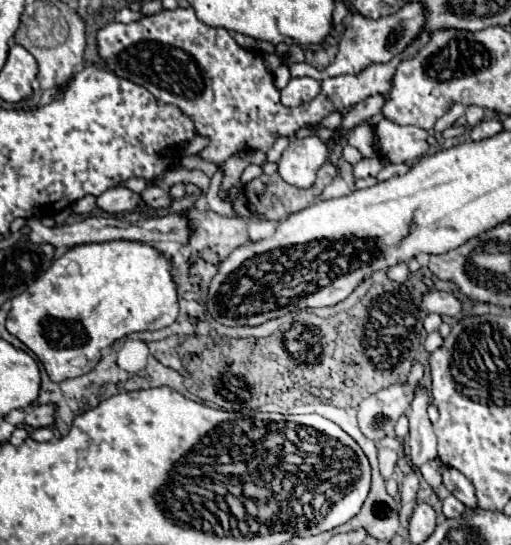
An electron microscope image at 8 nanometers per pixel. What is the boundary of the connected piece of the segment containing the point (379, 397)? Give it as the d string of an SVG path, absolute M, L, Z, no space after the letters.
M413 364L408 375L405 384L383 388L359 404L359 428L369 440L379 442L383 436L393 434L395 422L409 412L416 384L423 378L423 366Z

